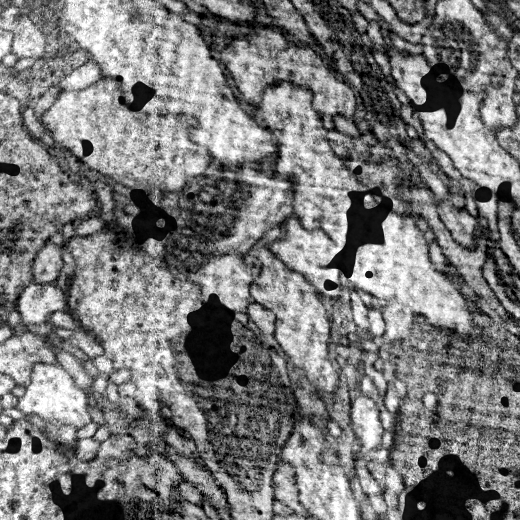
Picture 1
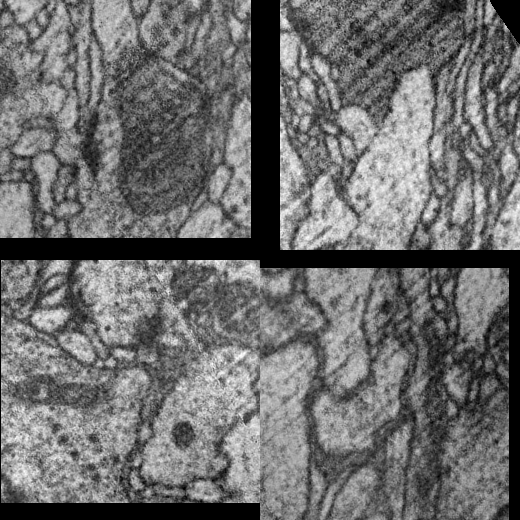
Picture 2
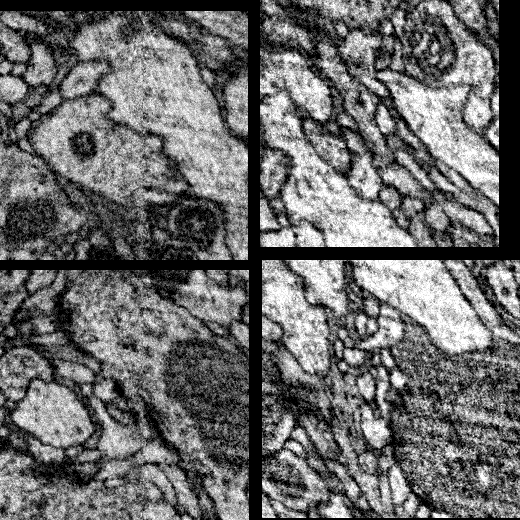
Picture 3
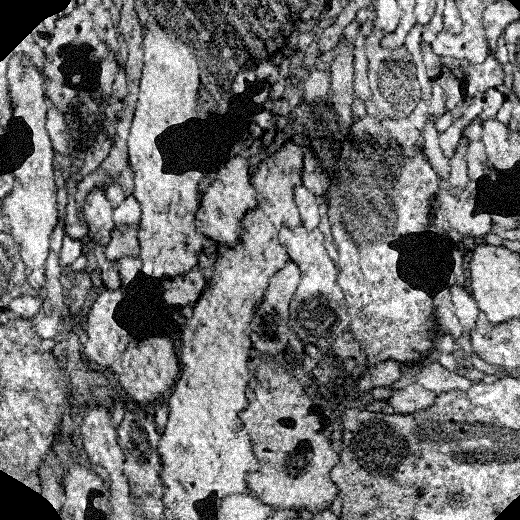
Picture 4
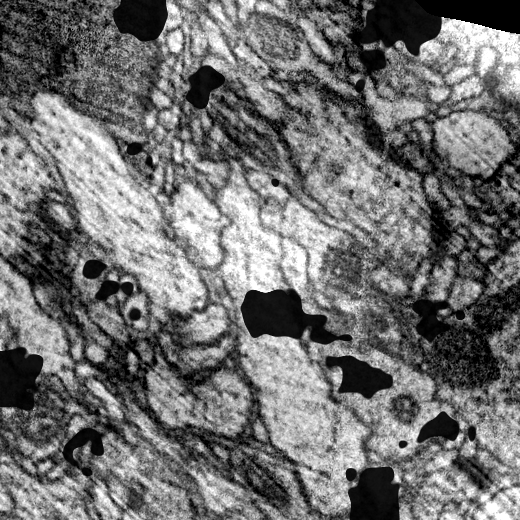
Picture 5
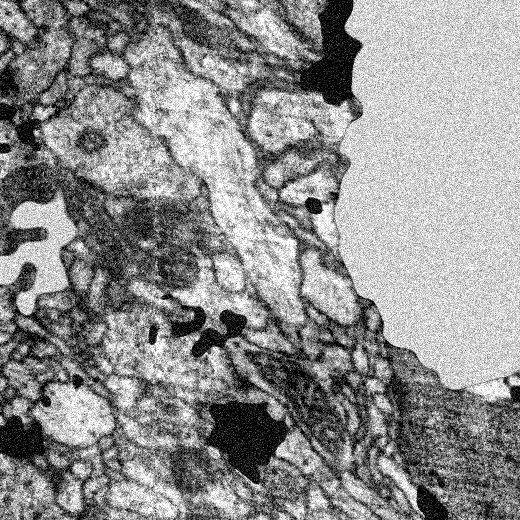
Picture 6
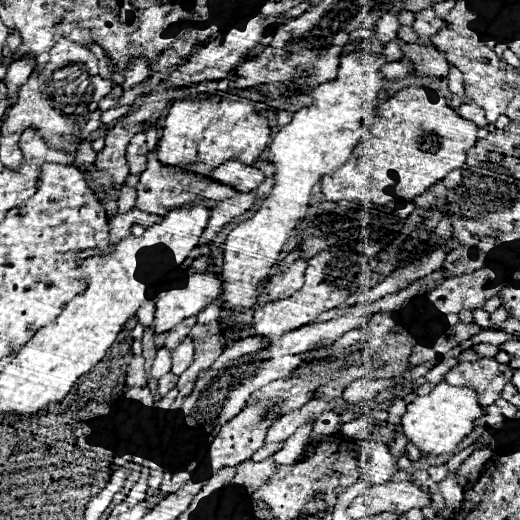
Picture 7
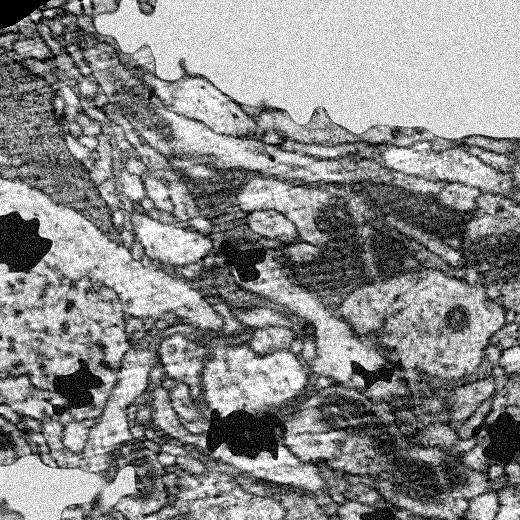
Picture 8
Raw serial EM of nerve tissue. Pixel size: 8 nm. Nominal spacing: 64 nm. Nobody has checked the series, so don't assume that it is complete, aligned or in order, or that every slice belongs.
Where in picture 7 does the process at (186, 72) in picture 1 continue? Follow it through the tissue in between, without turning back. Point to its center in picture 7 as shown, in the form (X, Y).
(320, 138)

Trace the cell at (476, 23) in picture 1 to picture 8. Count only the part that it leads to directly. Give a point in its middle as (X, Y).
(112, 465)

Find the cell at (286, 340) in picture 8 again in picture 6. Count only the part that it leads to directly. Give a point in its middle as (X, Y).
(293, 164)

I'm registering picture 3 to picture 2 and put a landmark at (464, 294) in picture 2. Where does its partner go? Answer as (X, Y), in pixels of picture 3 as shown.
(411, 112)

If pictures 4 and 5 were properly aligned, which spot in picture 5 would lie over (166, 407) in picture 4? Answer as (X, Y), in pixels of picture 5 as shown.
(263, 434)

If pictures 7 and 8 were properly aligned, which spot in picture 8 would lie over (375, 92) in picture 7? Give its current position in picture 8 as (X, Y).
(422, 385)

